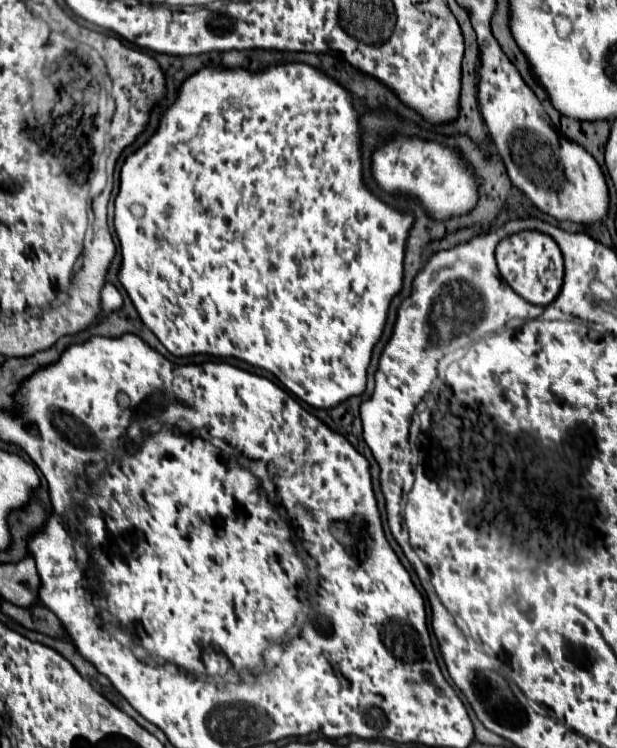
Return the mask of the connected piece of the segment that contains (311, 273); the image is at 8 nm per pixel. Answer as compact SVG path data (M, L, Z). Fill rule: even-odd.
M288 63L266 67L262 71L248 71L242 67L226 69L210 65L190 75L180 85L176 101L162 113L156 133L124 161L120 173L120 191L114 201L114 229L122 253L118 281L132 299L140 321L172 355L188 357L194 353L246 361L272 373L288 391L314 409L330 409L354 395L360 395L366 387L370 353L382 335L390 301L402 291L404 249L414 223L412 213L396 211L366 187L362 177L360 149L360 113L352 95L336 79L328 77L316 67L306 63ZM142 225L146 225L146 239L140 239Z

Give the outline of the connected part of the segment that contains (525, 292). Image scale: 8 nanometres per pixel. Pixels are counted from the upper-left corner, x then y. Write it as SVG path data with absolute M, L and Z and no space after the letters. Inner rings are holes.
M520 231L504 237L496 247L496 263L504 281L532 305L546 307L560 293L564 277L562 253L556 241L540 231Z

